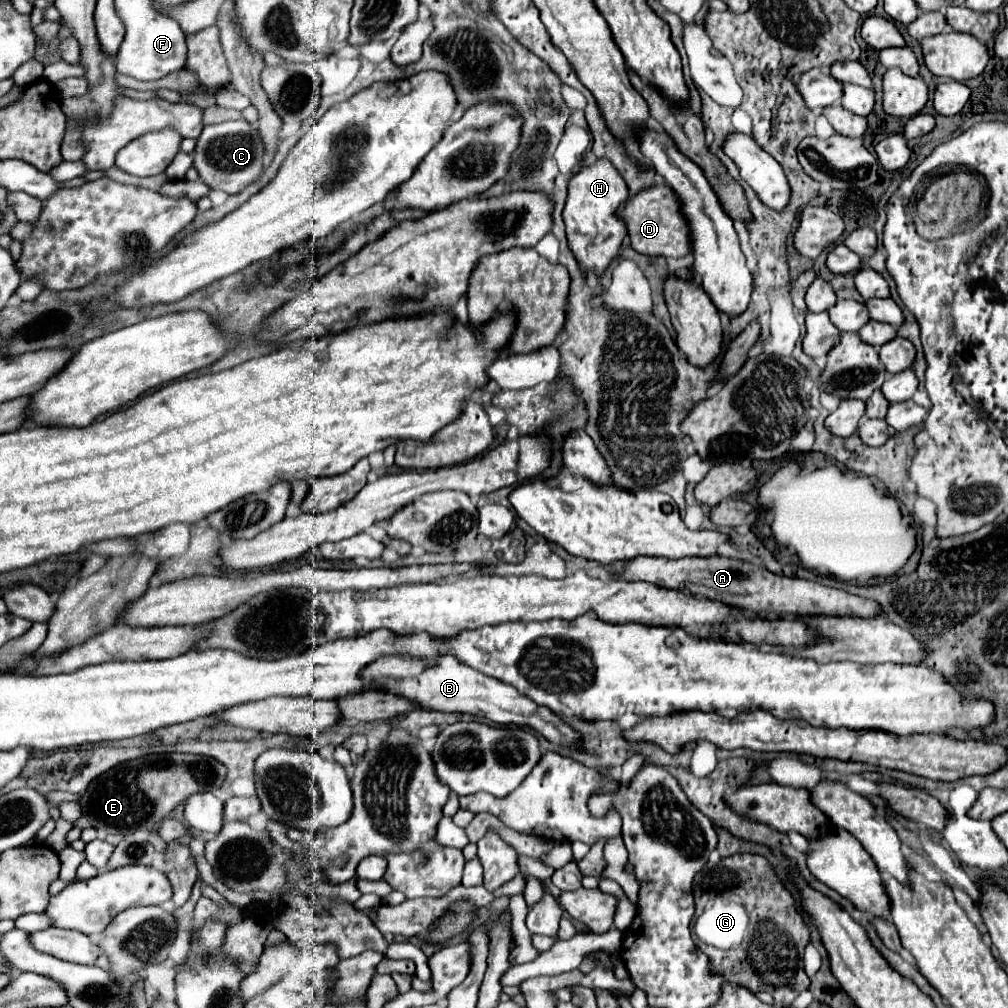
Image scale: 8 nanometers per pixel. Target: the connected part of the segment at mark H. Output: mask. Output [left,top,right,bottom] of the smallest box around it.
[563,159,627,273]

